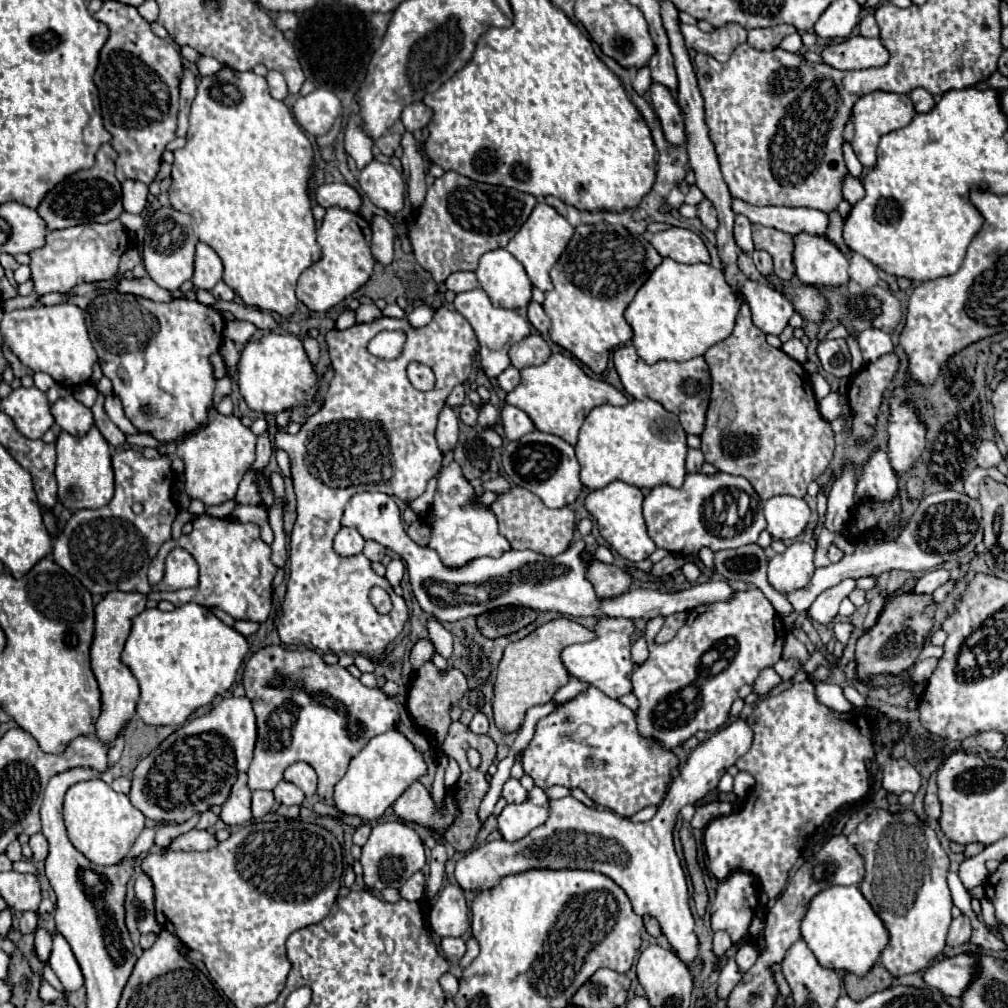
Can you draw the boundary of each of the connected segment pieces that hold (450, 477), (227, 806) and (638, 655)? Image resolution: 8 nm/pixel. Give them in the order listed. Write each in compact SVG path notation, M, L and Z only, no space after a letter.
M452 461L438 479L438 489L434 495L434 503L426 515L426 519L430 519L430 527L432 527L432 539L428 543L430 549L434 549L442 563L450 569L460 569L464 565L468 565L470 561L478 559L478 557L500 557L502 553L506 553L510 549L510 543L498 533L498 523L496 517L492 515L492 511L488 511L488 507L474 507L470 501L474 499L474 489L470 487L470 483L464 479L460 465L456 461Z
M246 773L238 775L238 781L234 783L228 801L222 805L220 819L226 825L242 825L252 819L250 813L250 789L246 787Z
M638 637L632 645L632 661L642 663L646 657L648 657L648 643L644 637Z

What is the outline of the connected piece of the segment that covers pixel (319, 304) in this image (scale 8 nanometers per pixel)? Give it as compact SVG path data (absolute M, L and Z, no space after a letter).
M330 207L324 215L322 227L318 229L318 243L322 247L322 259L308 267L296 287L296 297L312 311L328 311L346 297L354 295L370 277L372 267L376 263L372 251L370 251L370 223L358 215L350 213L346 209Z

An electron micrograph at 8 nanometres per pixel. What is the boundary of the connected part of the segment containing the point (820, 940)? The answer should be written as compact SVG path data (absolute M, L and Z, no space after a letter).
M836 885L820 891L820 895L810 901L810 907L802 919L802 939L808 943L822 967L864 977L888 947L890 933L856 885Z

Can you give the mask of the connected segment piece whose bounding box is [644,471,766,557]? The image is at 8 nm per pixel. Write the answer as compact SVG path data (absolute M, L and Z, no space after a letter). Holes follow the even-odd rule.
M719 471L714 475L688 473L684 485L678 487L678 489L670 487L670 485L654 487L644 499L644 519L646 519L648 535L656 543L656 547L666 549L672 555L684 555L684 557L686 555L698 555L698 551L702 547L710 547L716 553L716 551L722 551L722 549L736 549L736 547L742 547L742 545L748 545L748 543L756 543L760 531L766 529L762 513L760 513L760 499L758 499L756 491L752 489L752 485L744 477L734 477L734 475ZM730 487L738 487L738 489L746 491L750 495L750 499L754 499L758 503L756 515L752 517L748 529L734 527L732 533L726 527L714 527L714 525L710 527L710 523L704 523L704 519L702 519L704 501L708 501L712 497L712 493L720 489L730 489Z

